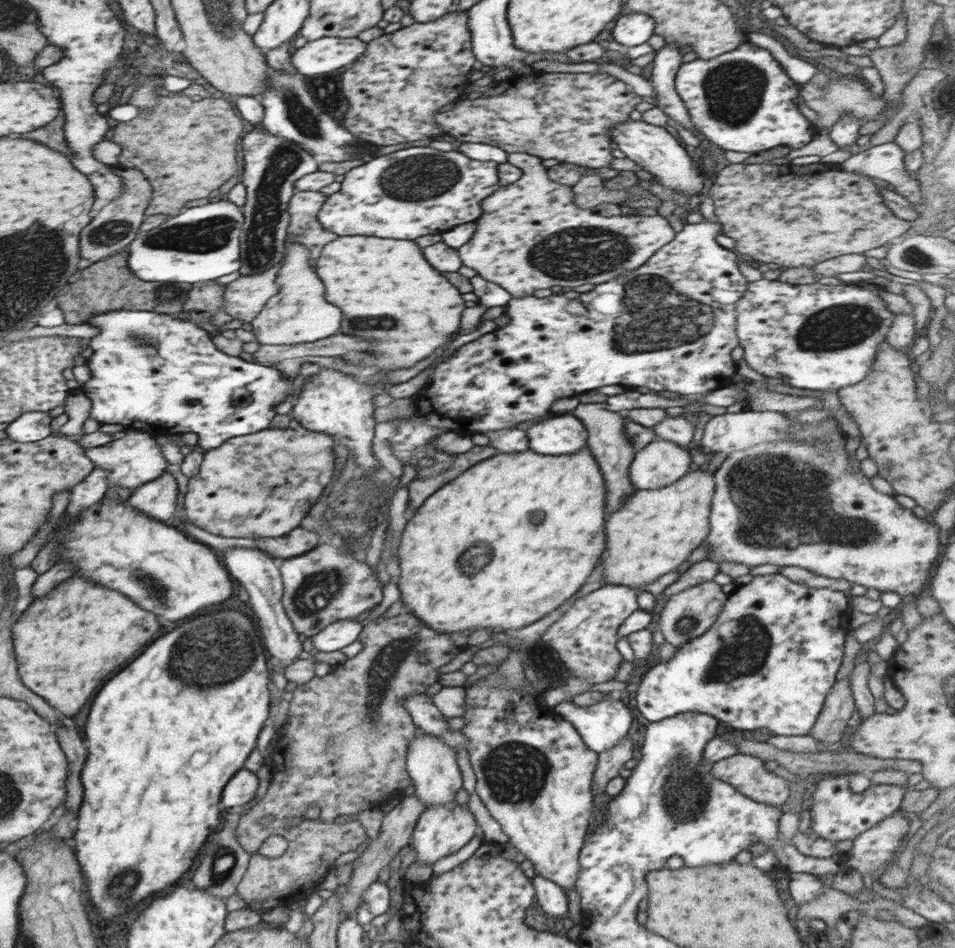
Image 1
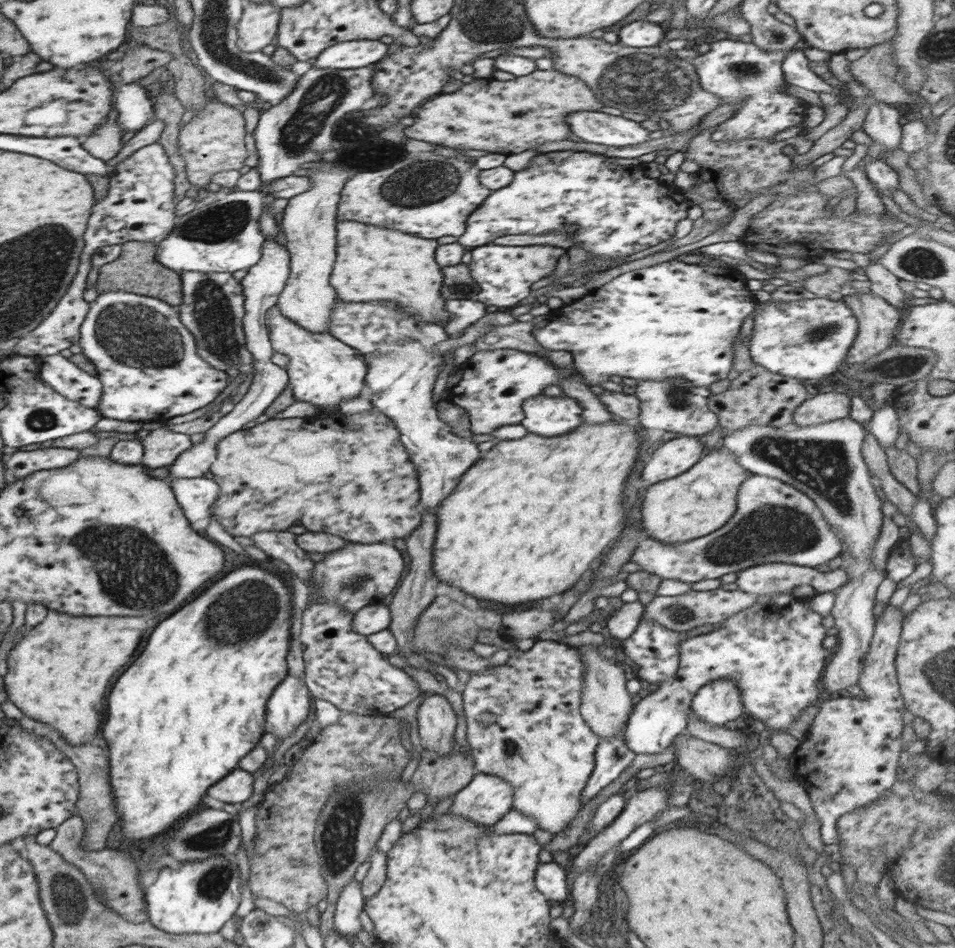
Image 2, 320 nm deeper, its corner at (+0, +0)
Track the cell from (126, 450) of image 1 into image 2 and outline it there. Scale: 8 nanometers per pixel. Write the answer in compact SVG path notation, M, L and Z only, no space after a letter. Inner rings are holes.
M159 427L142 440L144 454L141 465L148 468L170 466L184 450L192 448L192 441L187 434L172 432L166 427Z

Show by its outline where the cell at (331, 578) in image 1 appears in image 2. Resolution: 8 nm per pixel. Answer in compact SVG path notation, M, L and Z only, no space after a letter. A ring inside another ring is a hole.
M352 542L352 544L347 544L340 550L326 553L325 559L314 563L310 578L308 579L313 582L313 586L310 586L309 589L309 602L327 603L336 601L348 612L355 614L355 612L358 612L358 610L365 606L380 605L382 600L388 594L392 594L392 590L398 586L398 582L402 578L402 572L404 572L404 558L402 558L402 554L394 547L392 542Z

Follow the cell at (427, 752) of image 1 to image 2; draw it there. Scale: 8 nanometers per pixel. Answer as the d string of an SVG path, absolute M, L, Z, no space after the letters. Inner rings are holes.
M438 694L426 696L418 708L418 733L424 750L446 756L455 746L457 714L450 702Z

